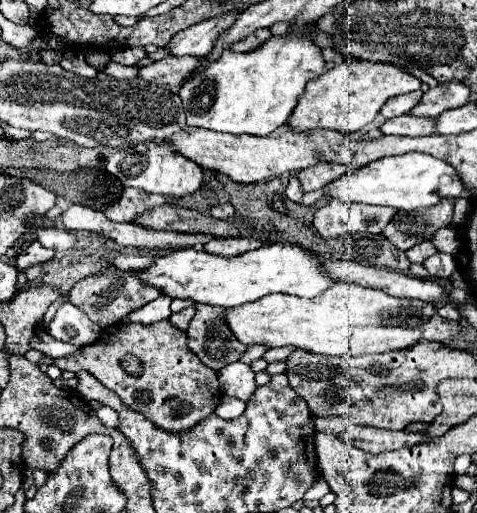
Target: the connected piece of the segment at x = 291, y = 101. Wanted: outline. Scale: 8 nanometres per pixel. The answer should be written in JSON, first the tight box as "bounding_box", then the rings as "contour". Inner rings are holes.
{"bounding_box":[179,23,325,135],"contour":[[[291,23],[287,35],[273,35],[253,51],[235,53],[225,49],[217,61],[183,81],[179,95],[187,113],[187,125],[233,135],[273,133],[289,119],[305,85],[325,73],[321,47],[313,41],[315,33],[319,33],[315,23],[305,27]]]}

